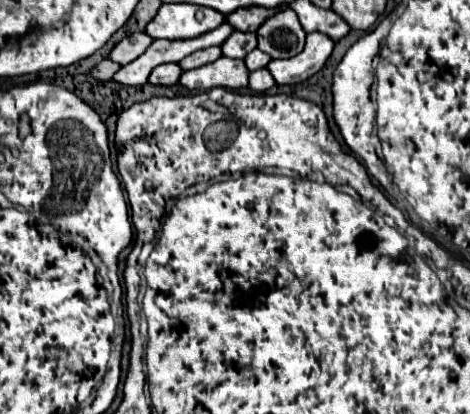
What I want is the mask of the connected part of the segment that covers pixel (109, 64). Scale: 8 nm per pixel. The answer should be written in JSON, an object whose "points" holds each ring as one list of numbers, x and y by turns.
{"points":[[104,59,98,67,94,67,94,69,90,71,90,75,96,77,96,79,100,79,100,81,108,81,108,79,112,79,120,69,122,69,120,63,116,63,116,61,112,61,112,59]]}

